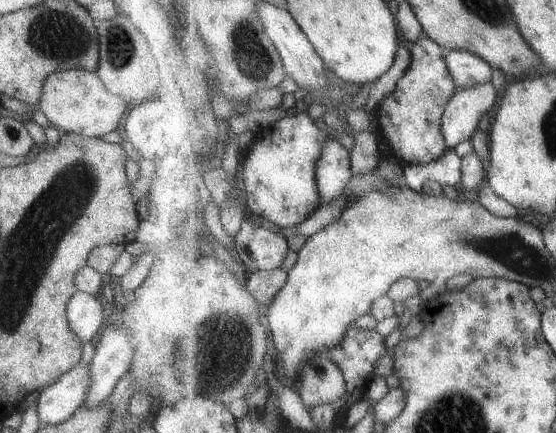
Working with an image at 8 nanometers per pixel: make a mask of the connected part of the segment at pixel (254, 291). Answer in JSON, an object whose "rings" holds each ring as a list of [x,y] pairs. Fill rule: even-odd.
{"rings":[[[282,269],[260,270],[246,277],[247,285],[251,294],[259,301],[266,310],[284,289],[289,272]]]}

